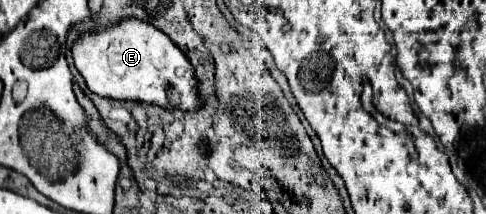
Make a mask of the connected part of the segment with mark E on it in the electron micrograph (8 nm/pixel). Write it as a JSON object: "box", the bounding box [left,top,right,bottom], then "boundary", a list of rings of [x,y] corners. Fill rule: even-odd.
{"box":[73,19,205,113],"boundary":[[[127,19],[101,33],[83,35],[81,41],[73,45],[73,59],[87,87],[101,97],[153,103],[163,109],[179,109],[185,113],[199,113],[205,105],[201,81],[187,55],[183,55],[163,31],[145,21]]]}

